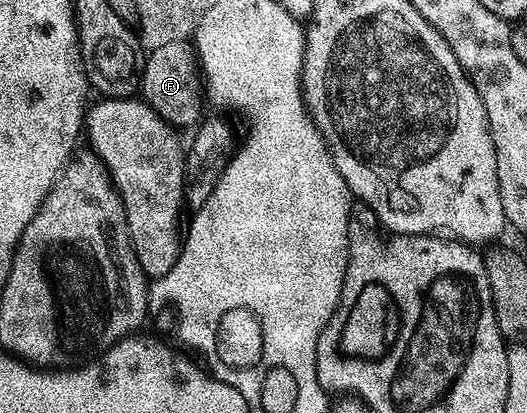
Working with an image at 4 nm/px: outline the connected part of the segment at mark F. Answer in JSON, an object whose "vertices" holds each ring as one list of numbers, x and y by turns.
{"vertices":[[186,40,162,44,145,55,143,72,138,81,141,99,174,128,193,127,201,119,200,108,204,105,202,82,195,60,193,45]]}

